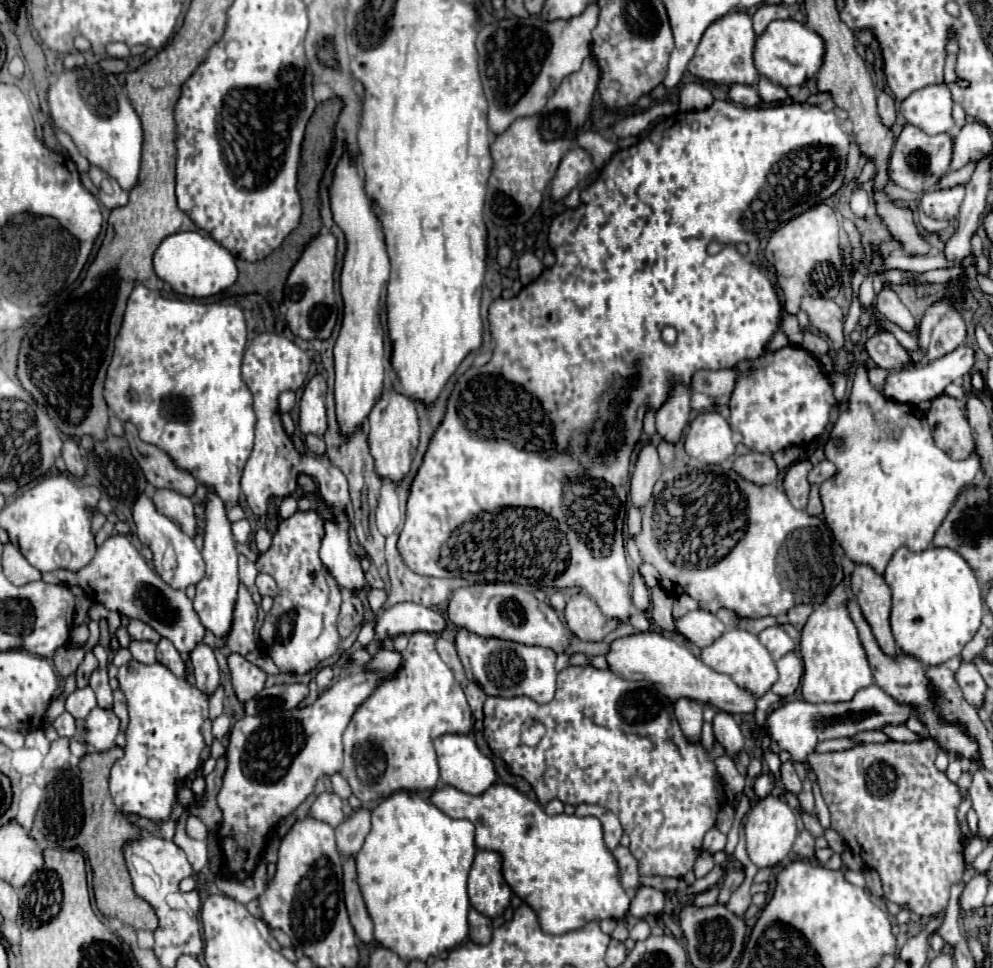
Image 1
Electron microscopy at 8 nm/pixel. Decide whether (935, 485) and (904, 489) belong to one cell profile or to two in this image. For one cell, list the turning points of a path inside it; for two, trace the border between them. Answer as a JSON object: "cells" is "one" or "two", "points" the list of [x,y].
{"cells":"one","points":[[922,491],[906,499]]}

